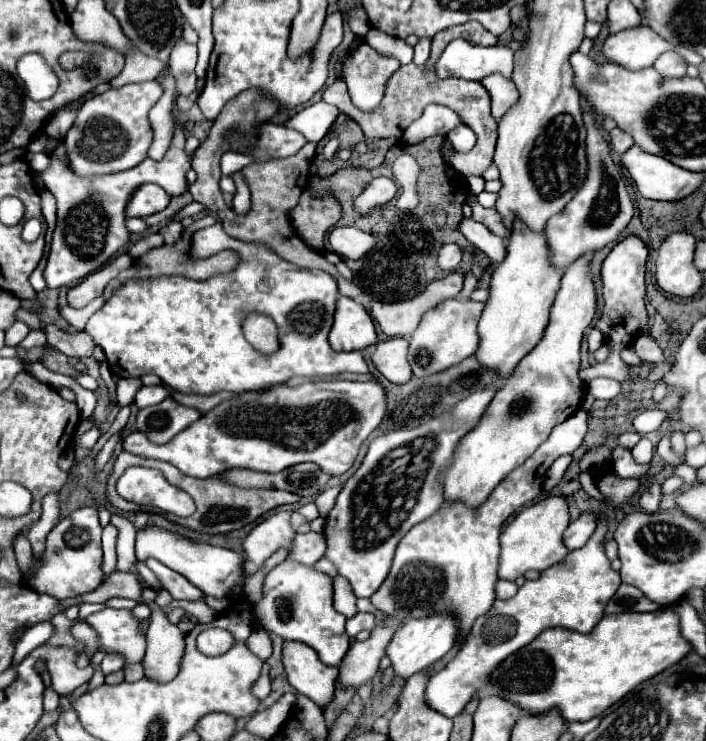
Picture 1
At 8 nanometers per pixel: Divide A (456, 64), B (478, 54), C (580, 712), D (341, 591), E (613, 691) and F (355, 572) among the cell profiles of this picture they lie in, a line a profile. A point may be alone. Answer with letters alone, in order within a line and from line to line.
A B
C E
D
F

